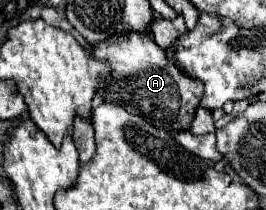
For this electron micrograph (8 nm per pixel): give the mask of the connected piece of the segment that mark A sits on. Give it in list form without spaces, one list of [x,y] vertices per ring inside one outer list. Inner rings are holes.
[[[154,17],[154,21],[150,23],[150,33],[132,31],[120,37],[120,41],[102,41],[94,47],[92,55],[96,59],[104,59],[110,65],[110,75],[106,77],[106,81],[96,93],[106,103],[124,105],[128,113],[142,115],[146,121],[150,121],[160,129],[184,131],[190,127],[194,113],[200,105],[200,95],[204,91],[204,85],[200,85],[200,81],[188,77],[166,55],[166,51],[170,49],[170,43],[174,43],[182,33],[186,33],[184,19]],[[150,33],[154,35],[154,39]]]

